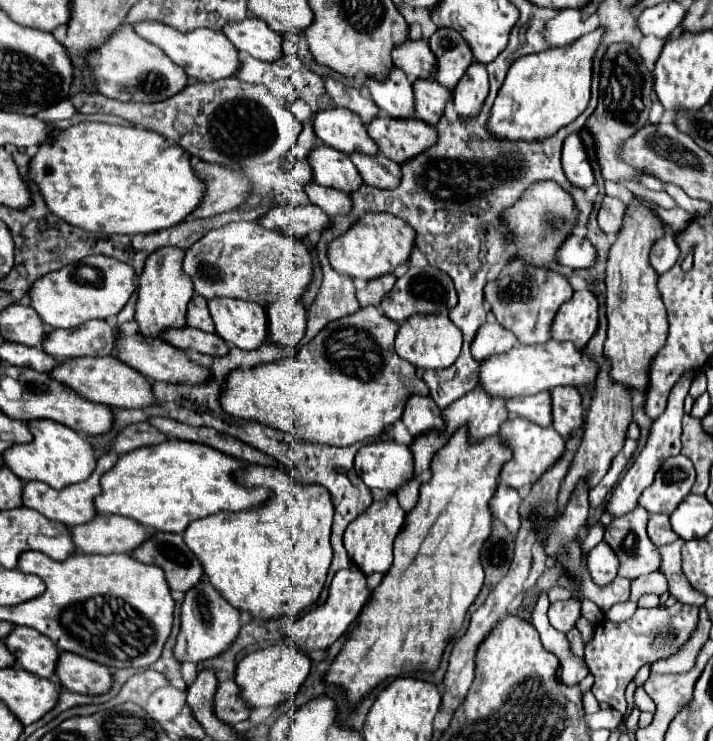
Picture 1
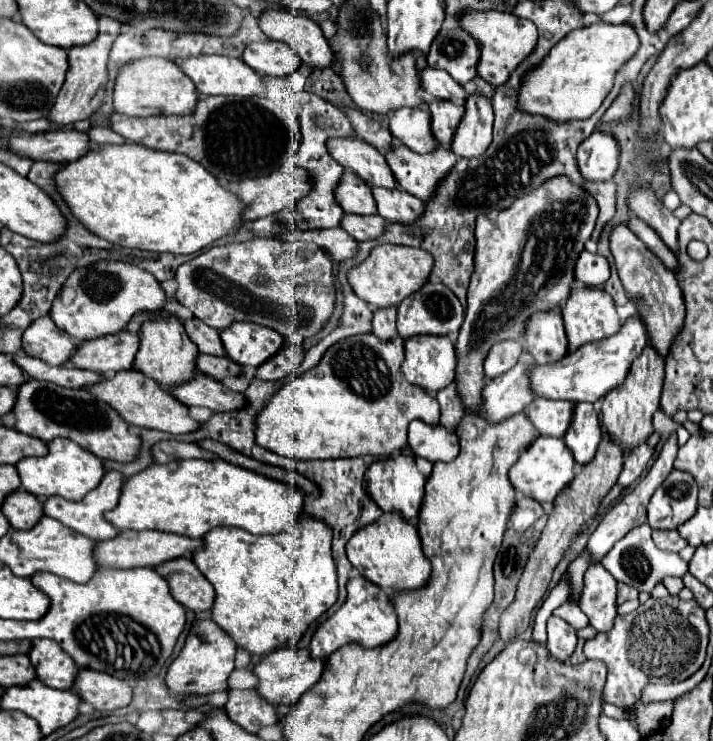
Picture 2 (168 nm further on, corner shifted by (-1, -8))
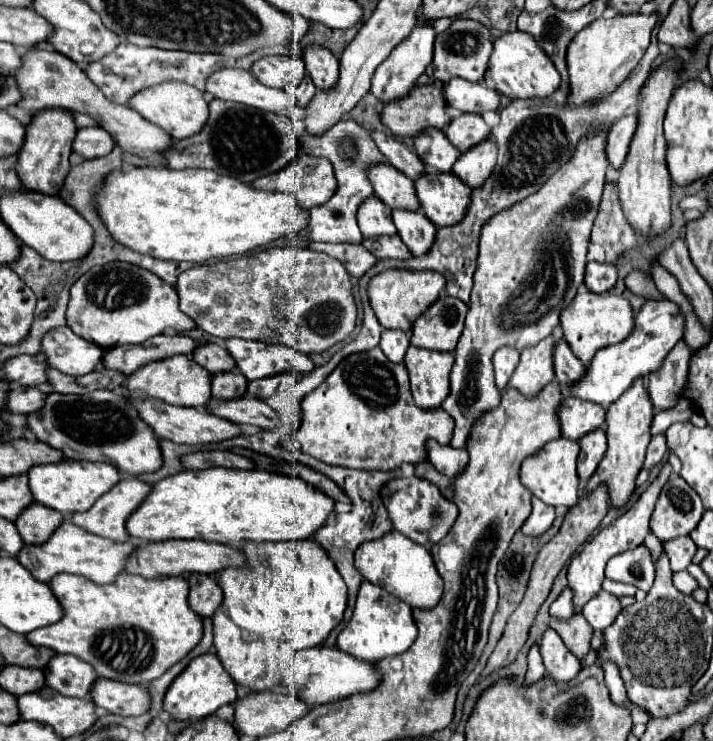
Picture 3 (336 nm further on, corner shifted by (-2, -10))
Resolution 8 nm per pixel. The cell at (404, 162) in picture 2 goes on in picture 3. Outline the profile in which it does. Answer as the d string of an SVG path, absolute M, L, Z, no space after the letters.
M426 170L414 180L420 210L436 226L452 226L466 214L466 202L470 202L470 186L456 178L452 172Z

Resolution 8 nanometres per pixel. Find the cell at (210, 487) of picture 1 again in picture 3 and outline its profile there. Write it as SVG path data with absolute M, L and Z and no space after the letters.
M232 468L182 470L156 482L144 500L126 520L126 530L132 538L146 542L198 538L228 546L242 544L244 540L280 542L310 538L324 526L334 508L332 498L302 478Z

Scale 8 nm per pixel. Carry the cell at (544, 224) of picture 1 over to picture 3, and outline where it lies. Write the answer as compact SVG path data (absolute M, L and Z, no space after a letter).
M606 130L598 134L590 134L590 138L582 140L574 158L566 162L548 182L530 198L516 202L514 206L498 212L492 216L480 232L480 252L476 260L474 272L474 288L470 296L470 310L464 322L464 332L458 340L454 350L454 368L450 376L450 394L442 402L442 408L454 418L454 436L452 446L464 448L466 438L470 434L472 422L486 410L492 410L500 402L500 392L494 384L494 370L492 370L492 354L502 346L512 346L524 350L526 346L534 346L540 340L548 338L552 330L558 326L558 316L562 308L566 308L578 292L578 286L584 282L584 266L586 266L586 252L590 244L590 232L594 220L598 216L598 206L602 198L602 188L606 180Z

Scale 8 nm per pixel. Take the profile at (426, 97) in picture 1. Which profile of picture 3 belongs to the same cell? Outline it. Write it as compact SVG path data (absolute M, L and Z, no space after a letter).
M460 114L450 120L444 134L460 152L466 152L490 136L490 126L486 126L478 114Z

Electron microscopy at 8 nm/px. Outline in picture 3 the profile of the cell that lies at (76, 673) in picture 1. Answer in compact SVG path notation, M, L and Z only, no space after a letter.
M98 678L90 690L92 702L106 712L120 716L138 716L150 708L150 696L144 686Z

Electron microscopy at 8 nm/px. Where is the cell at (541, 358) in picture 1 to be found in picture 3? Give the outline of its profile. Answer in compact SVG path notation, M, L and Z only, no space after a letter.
M646 300L642 310L634 318L634 330L618 344L600 348L592 362L586 366L584 374L574 382L574 386L568 388L570 396L588 400L594 404L612 404L616 402L626 388L634 382L638 376L648 376L650 372L658 370L664 356L674 348L678 340L684 336L684 318L678 310L678 306L670 300Z

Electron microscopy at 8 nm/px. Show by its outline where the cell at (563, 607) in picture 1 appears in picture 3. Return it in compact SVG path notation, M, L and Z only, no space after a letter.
M548 628L542 636L540 652L544 658L546 674L556 682L570 682L580 670L580 660L568 650L556 630Z

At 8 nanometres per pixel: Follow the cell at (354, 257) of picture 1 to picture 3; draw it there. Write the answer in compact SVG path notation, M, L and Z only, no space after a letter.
M384 270L380 274L376 274L374 278L370 278L368 282L368 298L370 298L370 306L378 318L378 322L384 328L396 328L396 330L410 330L412 328L412 320L422 314L426 310L426 306L430 306L430 302L434 302L434 298L440 296L442 288L444 288L446 280L440 272L434 270Z

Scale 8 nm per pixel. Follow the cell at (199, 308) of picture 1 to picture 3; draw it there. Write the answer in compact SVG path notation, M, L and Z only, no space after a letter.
M202 342L194 348L192 352L192 358L204 366L210 374L216 374L216 372L230 372L234 370L234 358L230 358L230 354L220 346L220 344L214 344L214 342Z

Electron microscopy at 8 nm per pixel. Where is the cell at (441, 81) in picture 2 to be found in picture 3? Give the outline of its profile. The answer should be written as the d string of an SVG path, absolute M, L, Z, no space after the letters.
M452 78L444 82L444 98L446 104L460 112L484 112L498 108L498 92L482 86L478 82L466 82L462 78Z

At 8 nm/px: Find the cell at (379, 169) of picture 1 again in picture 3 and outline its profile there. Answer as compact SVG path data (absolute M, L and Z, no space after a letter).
M392 210L392 220L394 220L394 226L396 226L402 242L408 246L408 250L412 254L420 256L432 246L436 226L420 210L418 212Z

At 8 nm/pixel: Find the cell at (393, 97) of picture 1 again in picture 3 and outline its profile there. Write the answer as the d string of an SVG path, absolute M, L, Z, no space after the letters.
M438 128L420 130L416 136L412 136L412 142L418 158L424 164L436 168L436 172L450 172L460 156L460 150L452 146Z

